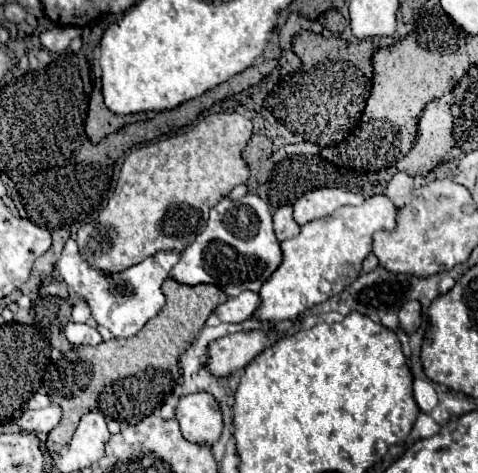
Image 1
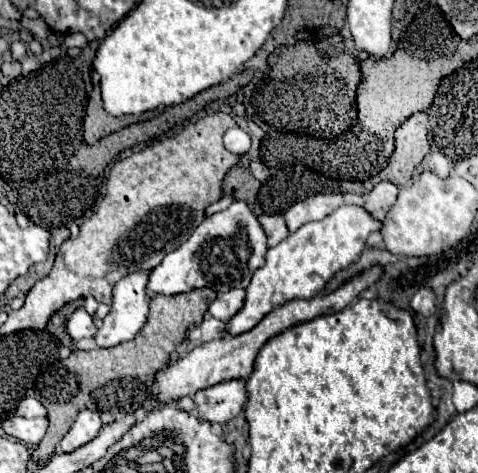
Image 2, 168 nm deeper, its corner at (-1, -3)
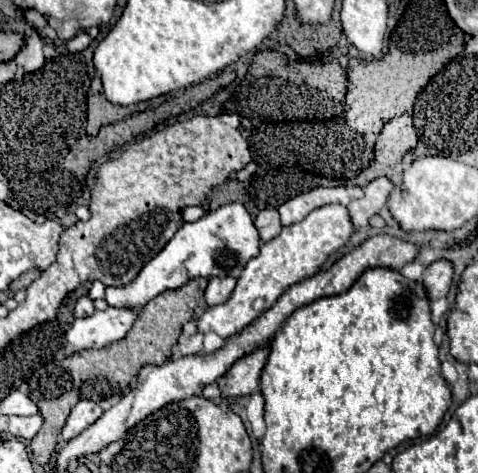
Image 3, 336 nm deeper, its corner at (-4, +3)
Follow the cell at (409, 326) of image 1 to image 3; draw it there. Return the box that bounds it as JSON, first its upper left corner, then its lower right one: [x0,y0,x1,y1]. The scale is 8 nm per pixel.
[422,262,452,302]

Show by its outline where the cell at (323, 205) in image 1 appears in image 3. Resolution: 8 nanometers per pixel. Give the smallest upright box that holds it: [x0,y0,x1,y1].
[278,186,364,226]

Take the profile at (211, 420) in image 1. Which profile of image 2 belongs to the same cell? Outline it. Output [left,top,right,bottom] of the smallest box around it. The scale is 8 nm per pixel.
[193,380,247,424]

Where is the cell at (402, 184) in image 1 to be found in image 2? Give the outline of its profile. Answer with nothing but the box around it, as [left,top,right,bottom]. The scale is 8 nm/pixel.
[363,182,397,220]

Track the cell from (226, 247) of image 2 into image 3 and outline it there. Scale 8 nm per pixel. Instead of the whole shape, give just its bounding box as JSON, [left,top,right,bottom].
[106,202,260,308]

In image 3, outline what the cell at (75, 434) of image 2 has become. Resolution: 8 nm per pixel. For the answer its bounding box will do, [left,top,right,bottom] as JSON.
[62,400,102,442]

